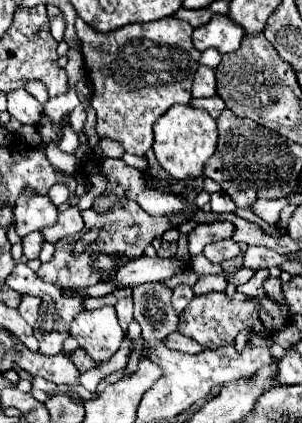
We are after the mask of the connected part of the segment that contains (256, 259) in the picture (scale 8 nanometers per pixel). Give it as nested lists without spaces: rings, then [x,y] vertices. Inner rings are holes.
[[[248,247],[244,255],[244,267],[258,271],[262,267],[270,269],[274,265],[282,265],[286,261],[286,255],[278,255],[274,249],[268,247]]]

